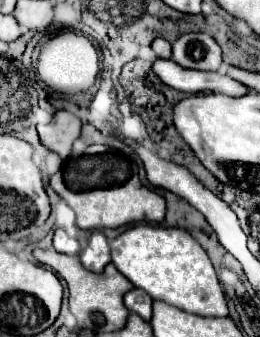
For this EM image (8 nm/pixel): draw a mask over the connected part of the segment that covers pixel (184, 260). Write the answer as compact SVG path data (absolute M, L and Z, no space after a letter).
M136 224L112 240L114 266L154 300L200 316L228 316L226 298L204 248L182 228Z

